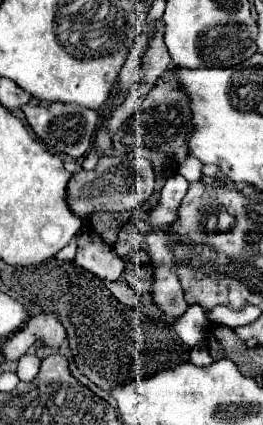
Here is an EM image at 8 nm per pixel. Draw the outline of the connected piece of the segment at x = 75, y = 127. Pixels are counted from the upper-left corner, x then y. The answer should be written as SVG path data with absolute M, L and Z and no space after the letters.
M50 103L50 105L24 105L22 107L26 121L30 123L32 131L48 145L54 147L58 153L66 153L74 159L84 157L86 151L92 147L92 135L98 127L98 111L86 109L80 105L66 105L66 103Z

